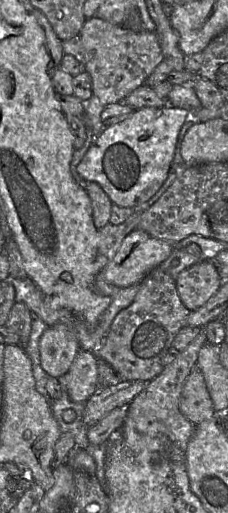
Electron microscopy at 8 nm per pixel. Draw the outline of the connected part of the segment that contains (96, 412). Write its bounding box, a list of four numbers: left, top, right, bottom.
[83,380,148,426]

